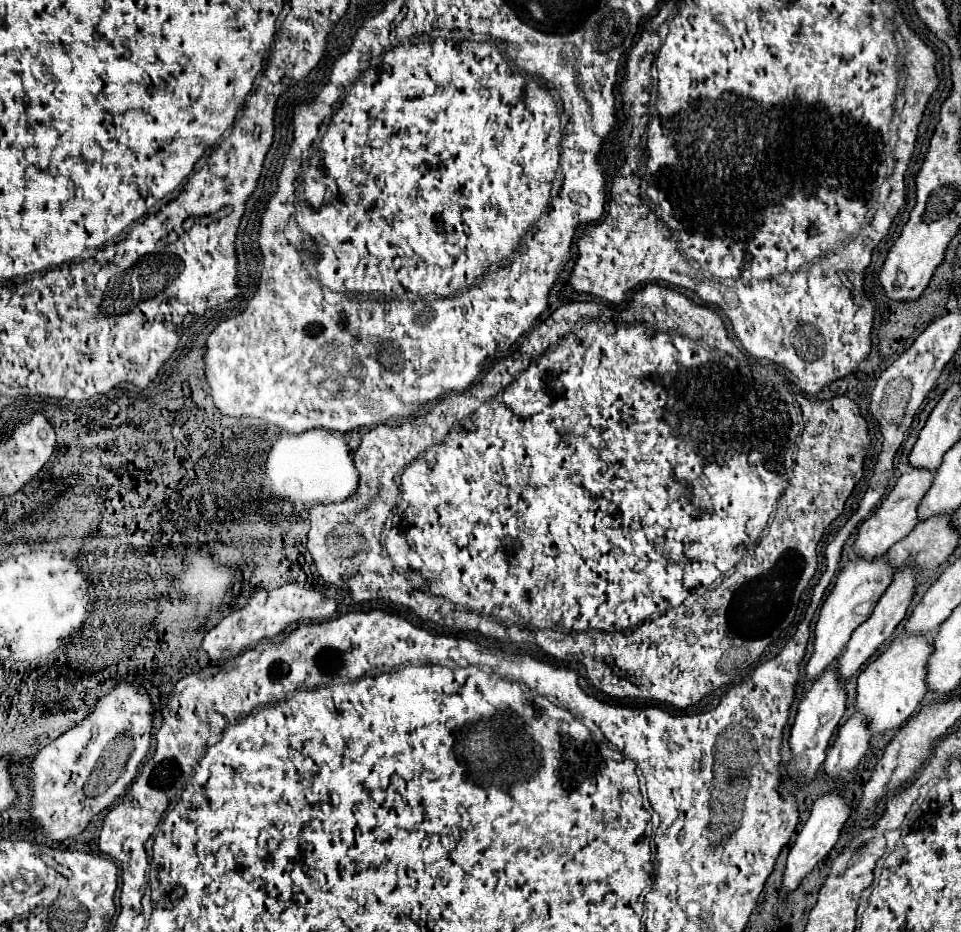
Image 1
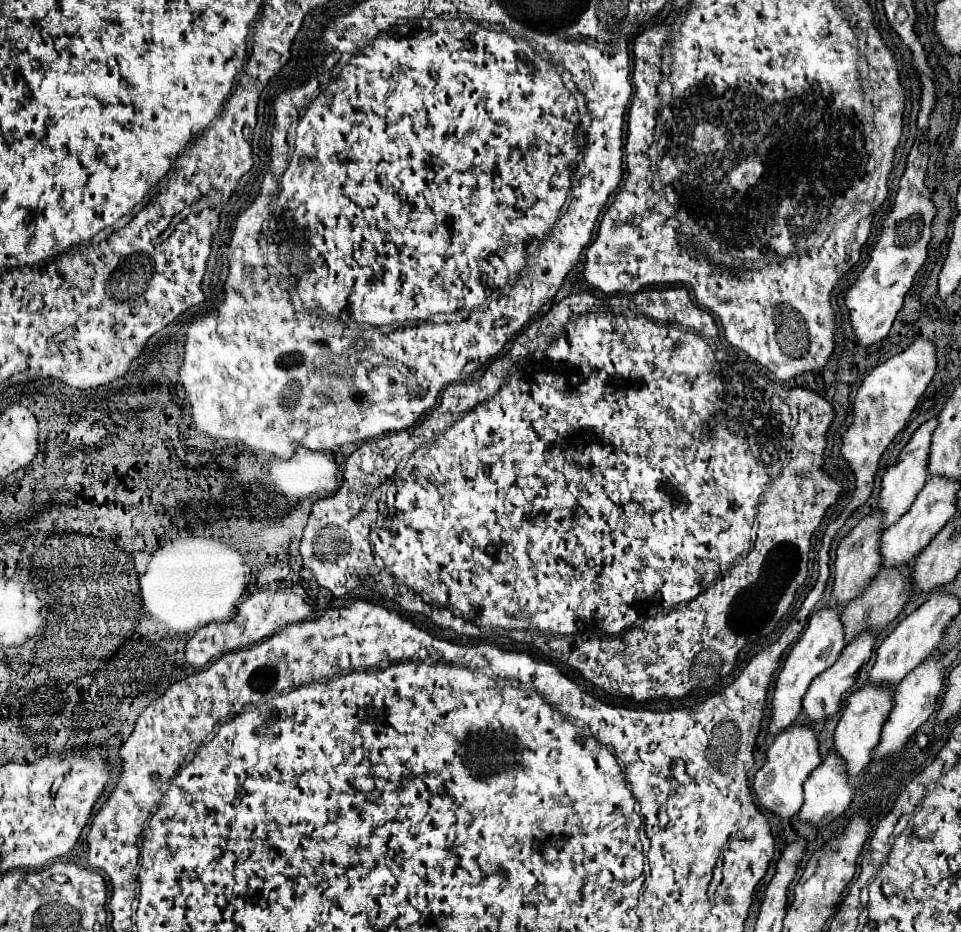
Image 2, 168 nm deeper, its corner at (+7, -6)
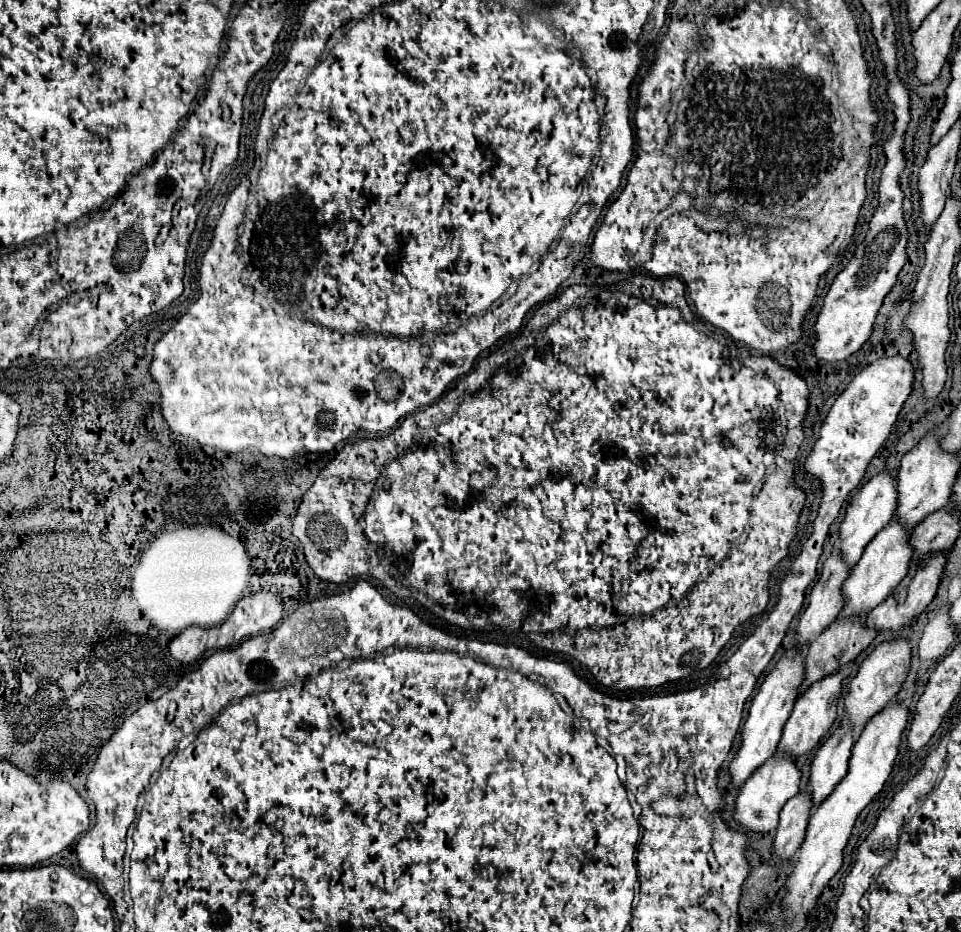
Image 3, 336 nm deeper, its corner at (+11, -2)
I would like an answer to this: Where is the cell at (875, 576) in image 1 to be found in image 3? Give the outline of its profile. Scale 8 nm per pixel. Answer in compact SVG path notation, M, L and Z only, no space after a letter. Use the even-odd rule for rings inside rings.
M791 647L779 659L779 663L775 665L775 669L765 677L763 685L759 687L759 693L751 701L747 721L741 727L741 743L737 747L735 757L731 759L731 763L727 767L729 775L731 775L733 789L739 789L759 765L763 765L769 757L773 757L773 753L777 749L777 741L781 737L781 729L783 729L783 725L785 725L785 721L787 721L793 705L795 705L795 699L799 695L799 685L801 685L801 679L805 675L803 655L805 655L803 649L799 651L797 647Z

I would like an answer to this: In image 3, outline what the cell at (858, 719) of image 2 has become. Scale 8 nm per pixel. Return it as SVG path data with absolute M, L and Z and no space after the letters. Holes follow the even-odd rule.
M841 725L817 749L809 771L809 789L815 807L821 805L847 775L847 761L851 757L853 743L853 729L849 729L849 725Z

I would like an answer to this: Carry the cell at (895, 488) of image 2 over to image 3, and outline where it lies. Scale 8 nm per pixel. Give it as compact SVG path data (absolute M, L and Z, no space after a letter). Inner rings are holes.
M879 473L875 475L871 481L867 481L861 491L851 499L845 519L839 525L839 551L841 557L845 559L847 567L855 567L855 563L861 559L865 547L869 545L869 541L893 519L895 515L895 507L897 507L897 489L895 489L895 479L889 477L887 473Z

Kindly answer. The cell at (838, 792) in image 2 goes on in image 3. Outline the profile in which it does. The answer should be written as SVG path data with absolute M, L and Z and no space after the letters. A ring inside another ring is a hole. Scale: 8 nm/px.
M799 793L791 797L787 805L781 809L779 825L773 839L773 855L781 861L789 861L795 857L809 823L809 815L813 811L809 793Z

